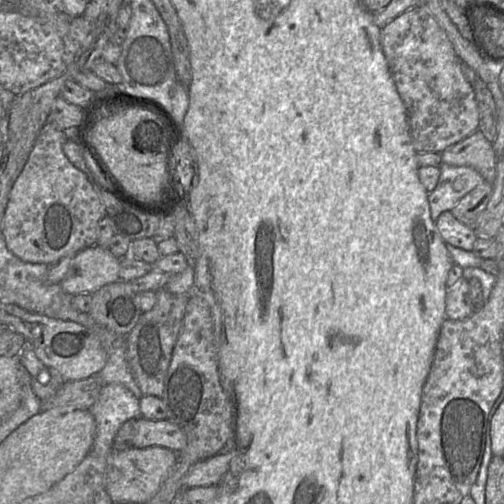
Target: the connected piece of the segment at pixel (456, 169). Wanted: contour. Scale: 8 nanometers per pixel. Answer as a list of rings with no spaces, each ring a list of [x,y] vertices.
[[[441,163],[436,188],[428,194],[430,216],[435,223],[441,213],[451,211],[462,197],[484,181],[474,169]]]

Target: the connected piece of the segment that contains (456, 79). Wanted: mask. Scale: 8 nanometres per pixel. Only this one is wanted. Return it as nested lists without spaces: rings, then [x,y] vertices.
[[[416,5],[381,28],[381,45],[406,107],[417,153],[441,153],[478,130],[479,108],[474,89],[465,77],[463,63],[452,43],[428,8]]]

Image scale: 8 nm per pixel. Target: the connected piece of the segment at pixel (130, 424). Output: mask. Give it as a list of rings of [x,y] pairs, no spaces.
[[[140,415],[122,424],[114,442],[115,449],[160,446],[180,452],[187,445],[187,436],[170,420],[150,420]]]

